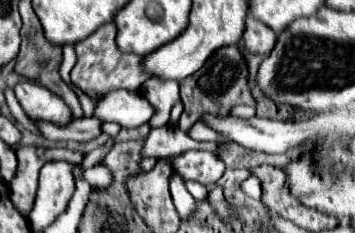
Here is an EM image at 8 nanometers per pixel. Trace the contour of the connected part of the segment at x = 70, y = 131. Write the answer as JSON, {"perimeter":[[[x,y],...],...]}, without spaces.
{"perimeter":[[[83,117],[83,119],[73,119],[67,127],[57,127],[53,123],[45,123],[45,121],[37,121],[37,127],[41,129],[41,133],[57,143],[67,143],[67,141],[75,141],[75,143],[89,143],[93,139],[97,139],[103,131],[103,119],[99,117]]]}

